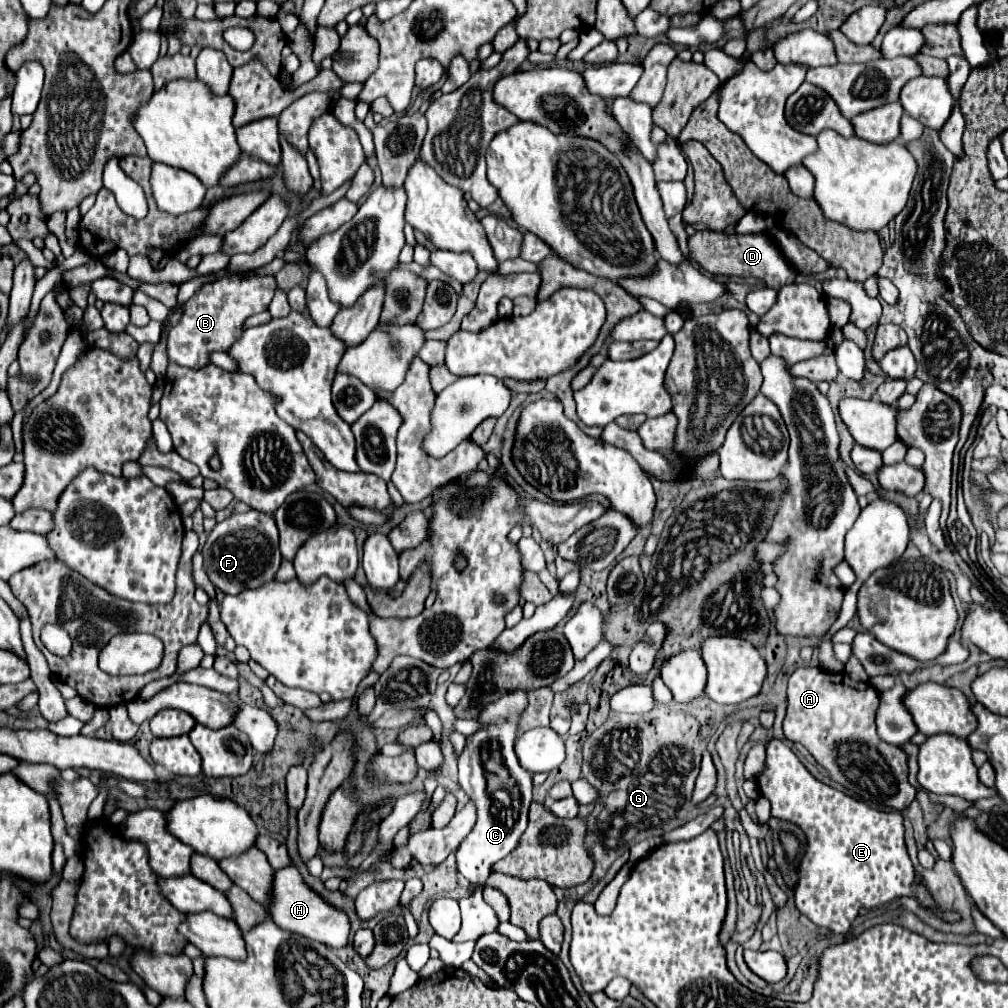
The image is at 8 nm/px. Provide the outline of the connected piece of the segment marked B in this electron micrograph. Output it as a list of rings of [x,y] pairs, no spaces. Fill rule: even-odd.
[[[224,277],[216,283],[204,285],[184,309],[178,325],[172,327],[168,335],[168,359],[184,367],[204,367],[212,351],[226,351],[242,333],[242,323],[246,317],[266,311],[276,289],[274,277],[242,279],[242,277]]]

